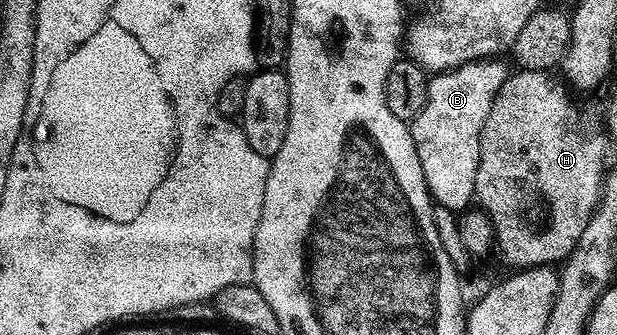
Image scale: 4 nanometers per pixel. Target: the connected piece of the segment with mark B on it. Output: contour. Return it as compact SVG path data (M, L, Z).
M497 56L480 58L477 62L468 62L453 70L430 77L427 104L423 112L419 112L419 116L411 123L415 152L419 152L419 164L423 168L423 176L429 193L436 205L445 206L448 210L464 211L474 201L473 189L475 188L475 172L479 168L479 144L483 124L491 112L491 104L499 88L503 88L503 84L511 73L510 67L505 67L501 61L502 59Z

